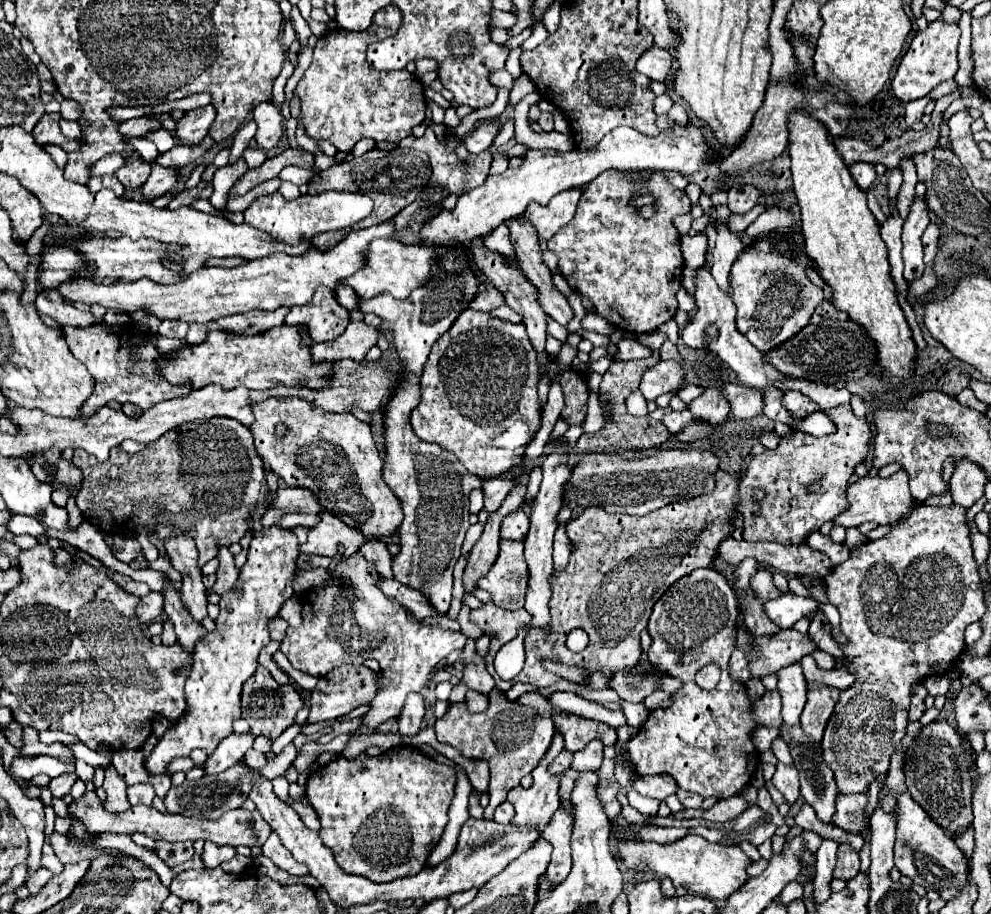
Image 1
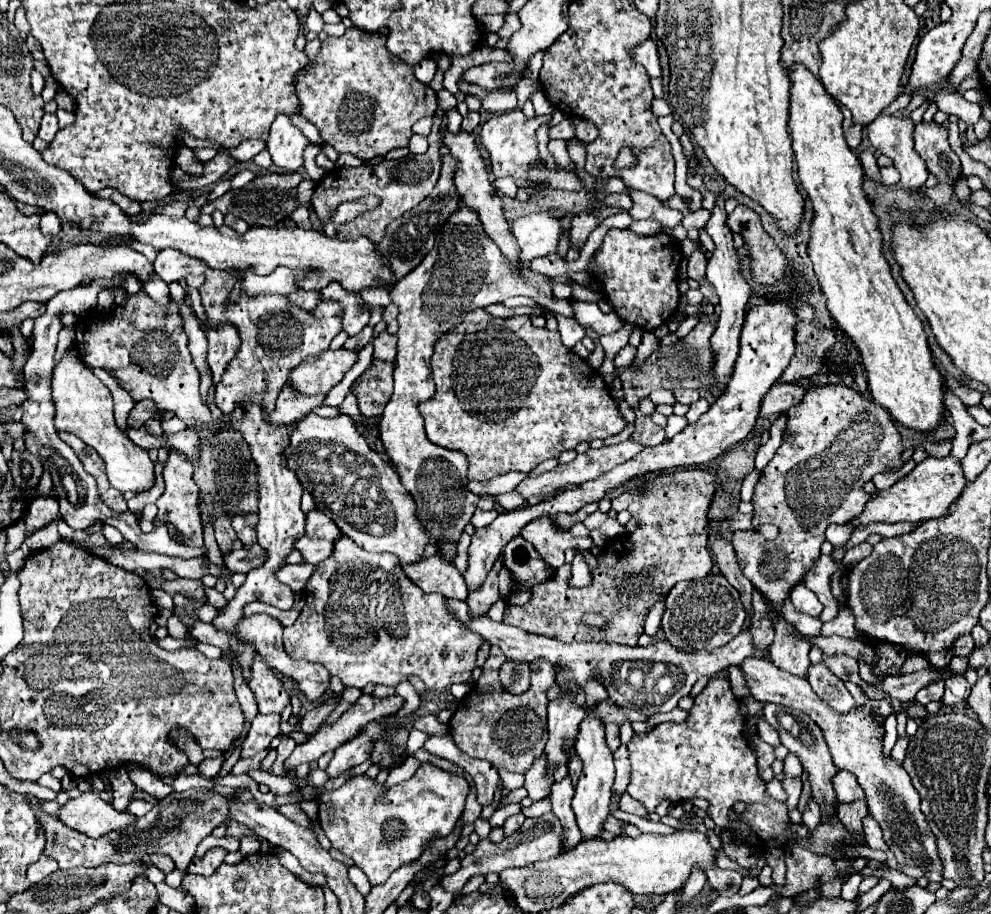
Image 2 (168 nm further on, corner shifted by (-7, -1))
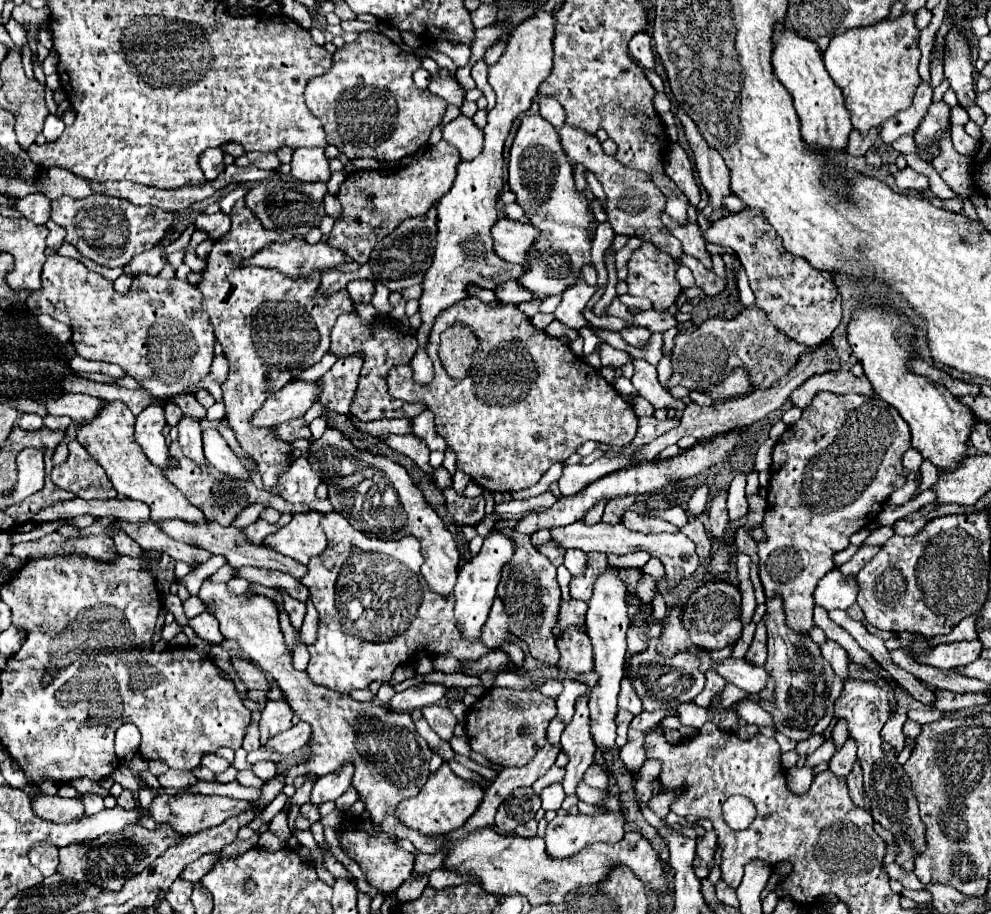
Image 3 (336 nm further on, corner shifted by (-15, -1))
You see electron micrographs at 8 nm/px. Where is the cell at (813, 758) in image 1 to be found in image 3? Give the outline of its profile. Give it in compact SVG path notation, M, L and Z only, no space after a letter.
M780 596L766 598L764 624L768 628L768 660L764 664L768 680L764 692L758 692L758 702L772 716L778 732L796 742L806 740L814 732L826 730L830 724L834 702L842 692L844 680L840 680L832 666L820 656L820 648L810 636L800 636L800 632L792 632L792 628L788 628Z

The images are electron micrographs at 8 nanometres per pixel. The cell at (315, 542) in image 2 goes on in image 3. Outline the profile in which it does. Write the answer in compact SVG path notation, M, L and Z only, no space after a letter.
M316 510L308 514L294 514L292 522L274 534L268 534L262 540L262 546L268 546L278 554L306 566L310 558L320 556L328 546L328 540L320 528L320 516L322 514Z

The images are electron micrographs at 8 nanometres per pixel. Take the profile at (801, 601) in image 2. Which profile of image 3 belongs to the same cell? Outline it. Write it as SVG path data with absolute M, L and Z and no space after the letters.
M830 570L824 578L820 578L818 588L814 592L814 600L818 606L826 608L828 612L838 608L846 610L856 602L858 596L858 582L854 578L844 578L840 570Z

